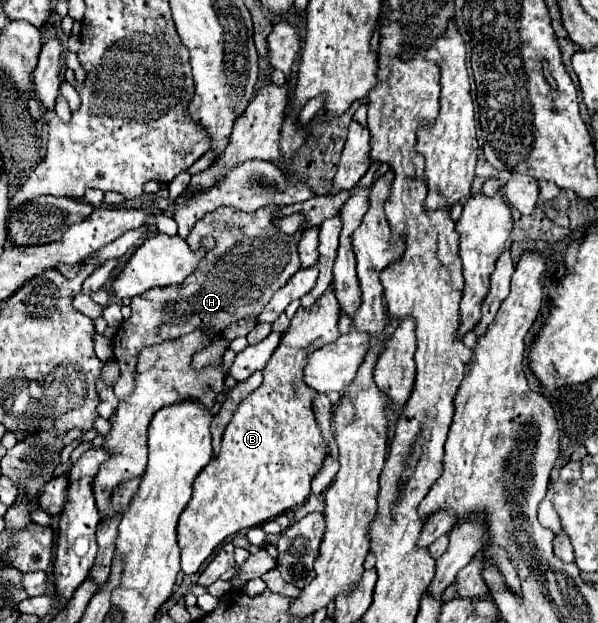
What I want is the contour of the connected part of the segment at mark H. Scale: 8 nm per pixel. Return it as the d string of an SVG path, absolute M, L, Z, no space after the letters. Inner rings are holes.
M270 204L270 206L260 208L256 212L250 212L250 214L242 212L242 210L228 208L228 206L212 210L210 214L206 214L206 218L202 218L194 224L194 230L186 238L186 242L192 250L202 248L202 238L204 236L212 236L216 240L214 248L208 250L204 260L196 266L194 274L190 274L182 284L166 286L166 288L154 288L154 290L148 290L146 294L140 294L138 298L132 298L132 304L130 304L132 316L122 322L116 336L112 338L114 358L120 366L120 378L114 384L114 394L120 400L128 398L130 392L134 390L136 360L138 360L138 354L140 354L142 348L154 346L154 344L160 344L160 342L166 342L166 340L176 340L176 338L186 336L194 330L200 330L204 334L220 334L232 322L238 322L246 316L258 318L258 314L270 302L272 294L278 288L282 288L294 272L300 270L298 244L294 242L294 238L288 236L288 234L274 234L274 230L276 230L274 222L280 218L280 208L282 206L278 206L278 204Z

